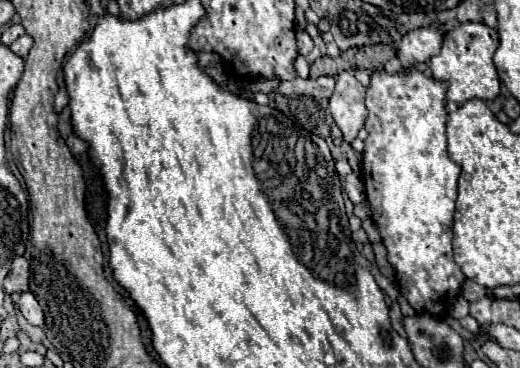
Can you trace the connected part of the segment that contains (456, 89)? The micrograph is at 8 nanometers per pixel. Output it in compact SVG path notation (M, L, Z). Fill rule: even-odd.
M477 21L477 23L461 23L459 27L445 33L441 53L429 59L429 67L435 79L447 81L447 101L465 103L469 99L495 99L499 95L501 81L497 77L497 69L493 65L493 53L499 45L499 35L493 27Z

